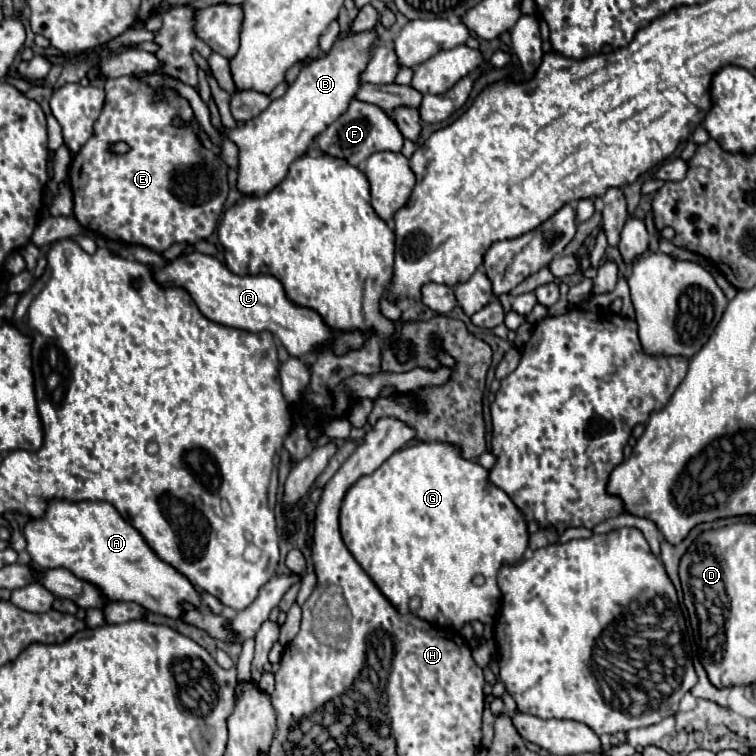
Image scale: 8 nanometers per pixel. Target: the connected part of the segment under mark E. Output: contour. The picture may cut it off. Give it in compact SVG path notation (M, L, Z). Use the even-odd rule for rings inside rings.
M134 76L108 78L104 82L106 104L96 122L96 134L84 144L80 154L72 158L68 178L74 194L74 216L82 228L92 230L112 242L140 244L154 252L162 252L174 242L198 242L208 238L224 210L228 196L228 166L216 154L202 148L196 140L198 122L194 120L190 104L172 88L150 88L138 82ZM182 116L190 124L186 128L172 126L172 120ZM124 140L130 144L130 152L114 156L108 152L108 144Z

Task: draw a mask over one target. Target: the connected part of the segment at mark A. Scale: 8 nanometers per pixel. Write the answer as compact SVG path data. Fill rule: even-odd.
M50 502L42 520L26 524L24 536L30 558L38 568L68 568L112 602L136 602L172 620L182 620L184 604L202 606L202 596L194 584L160 560L142 534L108 502Z

